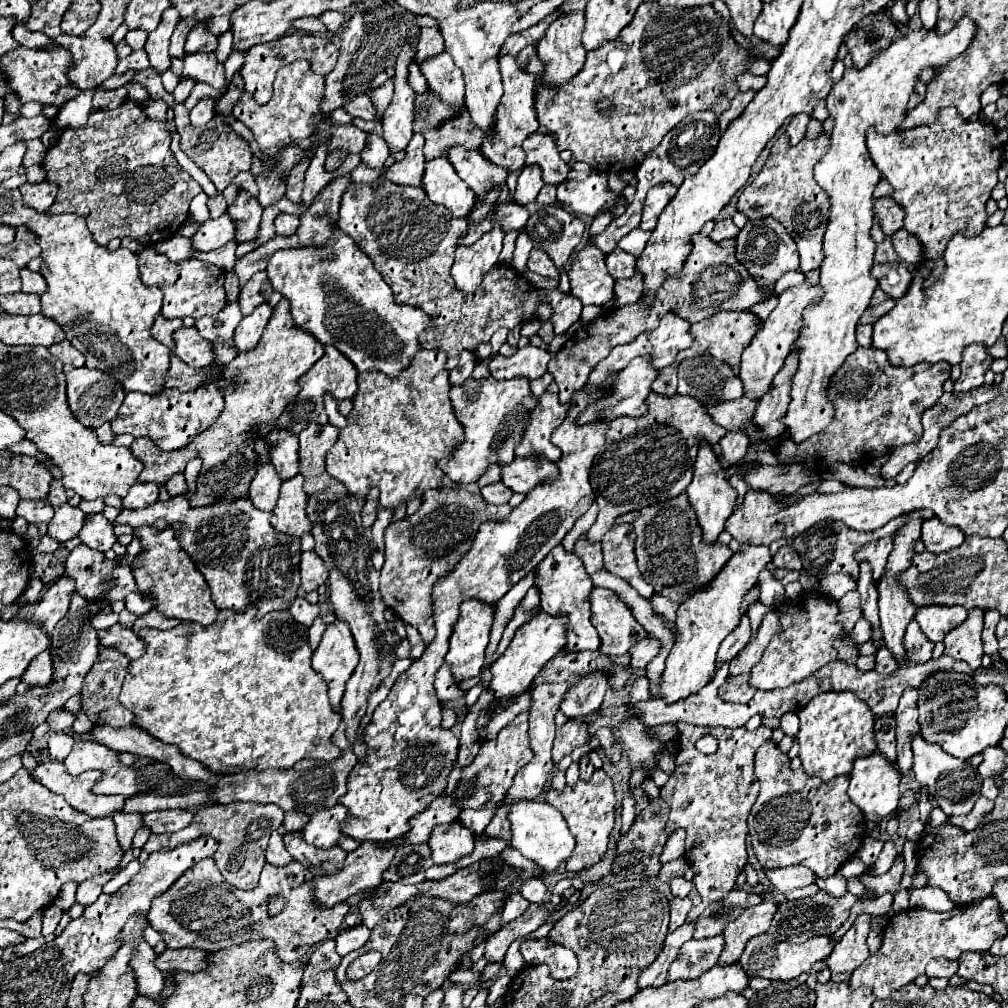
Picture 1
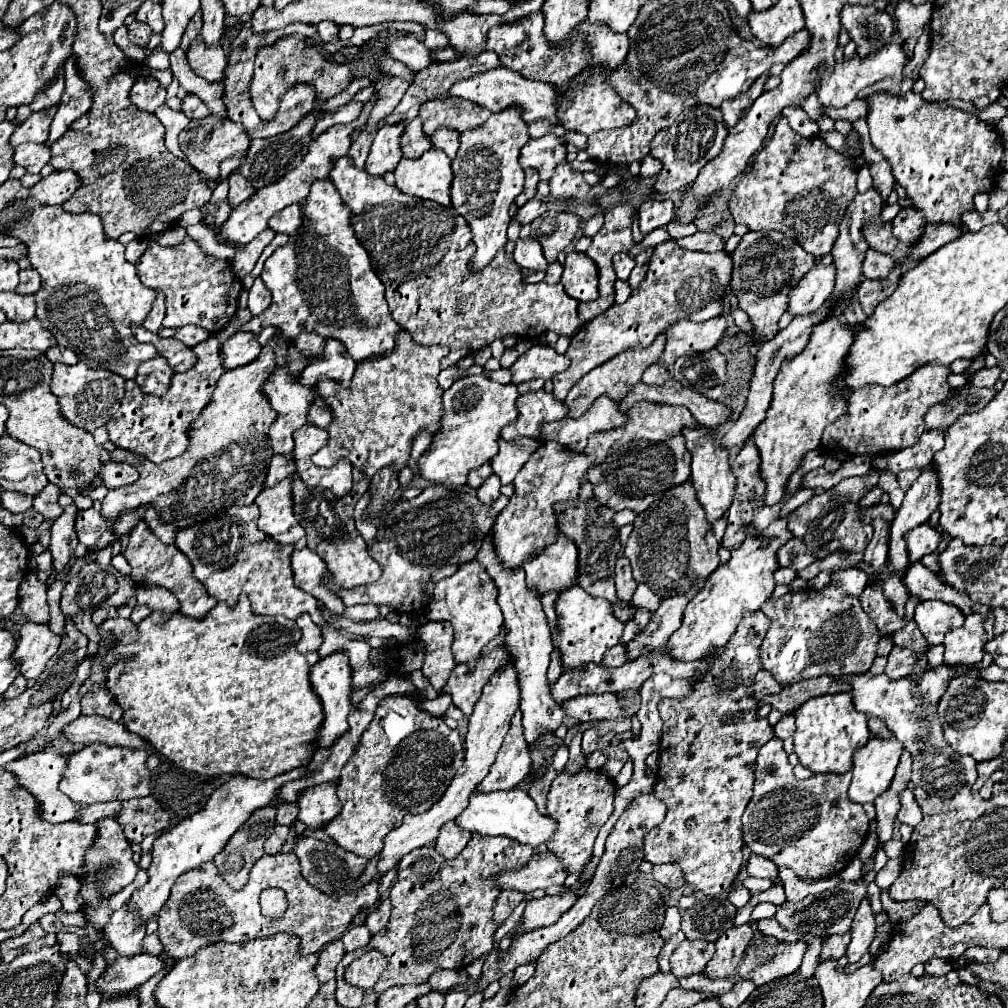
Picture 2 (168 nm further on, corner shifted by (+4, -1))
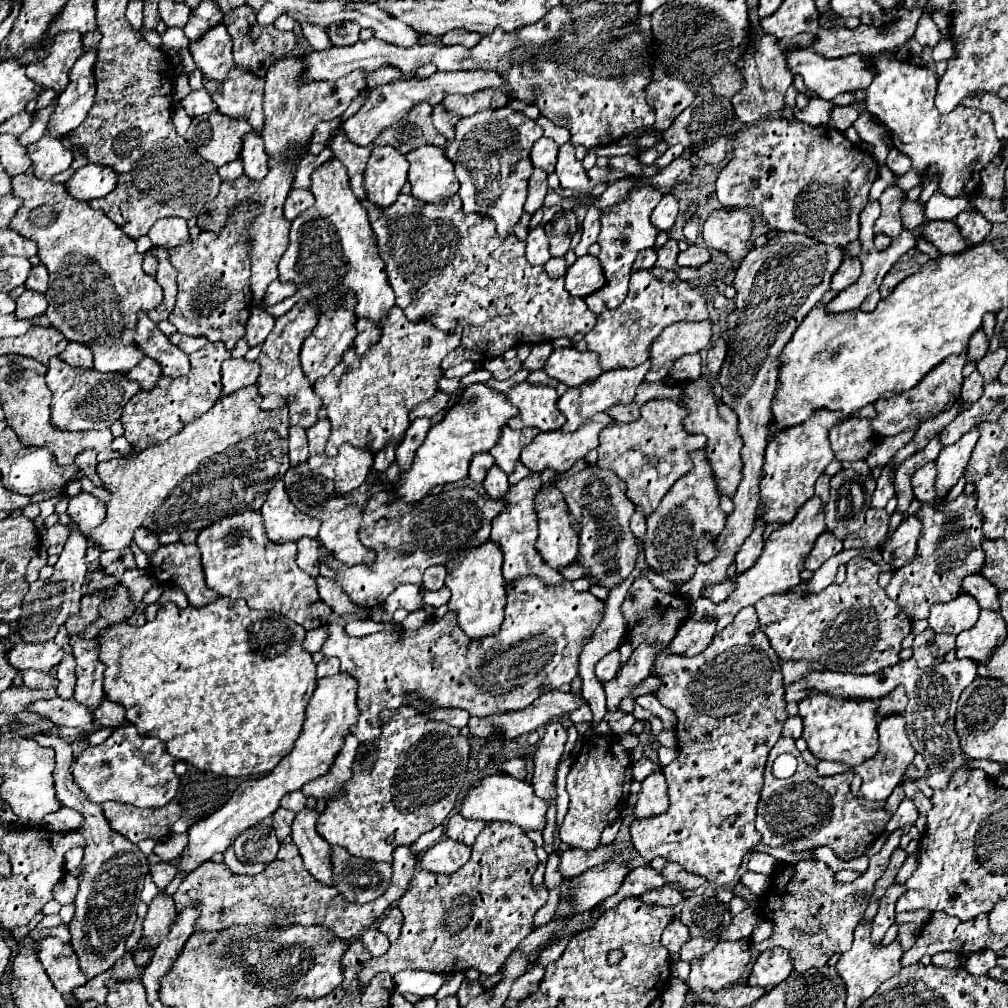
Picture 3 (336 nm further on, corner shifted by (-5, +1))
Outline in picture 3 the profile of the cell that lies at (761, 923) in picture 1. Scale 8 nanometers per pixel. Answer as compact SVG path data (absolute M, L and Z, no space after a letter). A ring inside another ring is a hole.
M718 942L710 954L696 958L690 964L690 976L686 980L688 990L692 994L700 994L702 990L718 992L736 984L750 962L750 942Z

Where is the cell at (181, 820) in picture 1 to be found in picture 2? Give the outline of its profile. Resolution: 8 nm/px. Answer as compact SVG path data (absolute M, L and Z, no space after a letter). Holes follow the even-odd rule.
M153 796L125 800L117 820L123 826L123 832L129 838L129 842L137 842L137 844L145 836L155 834L159 830L167 830L171 826L169 814L157 804Z

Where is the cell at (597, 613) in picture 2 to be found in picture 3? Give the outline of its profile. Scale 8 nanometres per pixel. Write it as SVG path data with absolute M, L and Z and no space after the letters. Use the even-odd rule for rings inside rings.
M518 578L514 586L506 586L506 616L504 622L494 634L494 638L480 638L472 640L468 638L460 626L454 614L446 614L442 618L428 620L418 630L394 630L392 634L370 634L362 638L346 636L344 626L340 624L328 624L330 638L322 646L324 656L336 656L340 658L342 666L340 672L350 674L358 682L358 722L352 730L352 734L360 740L372 740L380 734L380 710L384 708L400 708L406 706L408 694L416 694L418 700L422 700L418 712L430 718L434 710L440 708L462 708L470 712L470 716L492 716L502 714L510 710L522 710L530 706L542 692L558 690L562 684L570 684L578 674L578 656L582 652L582 646L592 638L594 628L602 620L604 602L598 600L590 592L576 592L572 588L570 580L560 582L558 586L544 586L538 582L538 578Z

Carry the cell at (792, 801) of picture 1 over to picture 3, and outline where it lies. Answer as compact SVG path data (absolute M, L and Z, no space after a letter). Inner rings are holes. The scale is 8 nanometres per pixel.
M780 738L780 742L772 748L770 756L768 756L768 766L766 766L766 772L764 772L764 786L762 786L762 796L760 796L760 802L758 802L758 816L756 816L756 828L758 832L762 834L762 844L766 846L786 846L786 848L792 848L792 850L798 850L798 852L804 852L804 850L814 850L818 846L830 846L834 850L834 854L842 860L852 860L852 858L858 858L864 854L864 850L886 830L886 824L890 822L892 814L886 810L886 808L866 808L862 806L850 792L850 782L852 782L854 774L852 772L844 772L844 774L836 774L836 776L818 776L816 768L808 766L802 758L802 754L796 750L794 746L794 738ZM784 752L790 752L798 758L798 768L796 772L786 778L786 780L778 780L774 774L772 774L772 764L776 760L776 756L784 754Z

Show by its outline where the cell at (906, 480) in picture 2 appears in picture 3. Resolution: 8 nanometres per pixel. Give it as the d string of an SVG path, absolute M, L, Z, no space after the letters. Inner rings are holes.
M934 462L918 468L912 478L914 498L922 504L918 520L922 522L922 534L918 540L918 554L914 562L898 568L894 578L886 586L886 594L910 616L910 620L928 618L928 610L936 602L950 602L952 598L962 594L962 580L970 574L982 572L982 562L986 562L986 554L982 554L982 514L976 510L978 494L960 494L950 502L950 516L946 524L946 516L938 516L938 502L934 498L934 478L936 466ZM948 528L948 532L946 532Z

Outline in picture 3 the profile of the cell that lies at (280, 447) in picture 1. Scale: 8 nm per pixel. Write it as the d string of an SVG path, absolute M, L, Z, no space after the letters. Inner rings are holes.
M306 300L296 302L288 314L276 318L276 324L268 334L266 342L262 344L262 352L258 356L260 362L258 392L262 396L280 394L290 402L290 426L310 428L318 420L318 410L322 408L322 400L314 394L310 382L306 380L300 368L300 346L304 338L310 336L316 324L318 324L318 312L314 310L314 306L310 306Z

